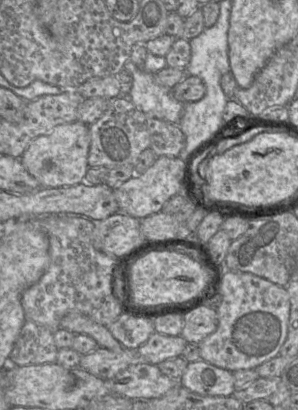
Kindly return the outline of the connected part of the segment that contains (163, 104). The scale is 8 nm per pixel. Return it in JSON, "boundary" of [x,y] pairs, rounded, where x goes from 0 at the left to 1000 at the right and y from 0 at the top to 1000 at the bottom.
{"boundary":[[[436,146],[416,163],[443,183],[443,210],[430,229],[440,249],[503,285],[597,302],[617,254],[587,241],[577,215],[534,207],[517,193],[520,180],[487,176]]]}

